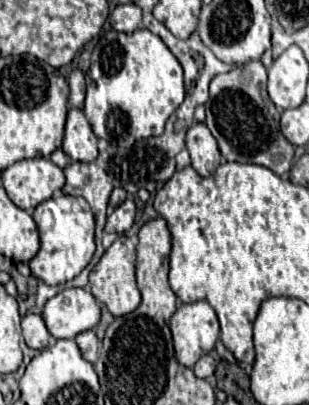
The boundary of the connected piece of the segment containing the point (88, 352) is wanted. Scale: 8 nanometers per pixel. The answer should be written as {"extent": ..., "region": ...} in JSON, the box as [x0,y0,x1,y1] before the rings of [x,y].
{"extent":[76,330,100,364],"region":[[[86,330],[76,336],[76,344],[80,346],[84,358],[88,358],[92,364],[98,360],[98,350],[100,350],[100,340],[94,330]]]}

